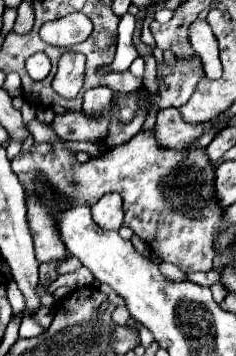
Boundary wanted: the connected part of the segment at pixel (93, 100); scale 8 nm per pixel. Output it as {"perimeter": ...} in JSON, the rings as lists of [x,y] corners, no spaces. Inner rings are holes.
{"perimeter":[[[107,86],[91,88],[83,96],[83,110],[81,112],[89,114],[89,116],[93,116],[97,120],[97,118],[105,116],[105,112],[109,110],[111,98],[113,98],[113,90],[111,88],[107,88]]]}

